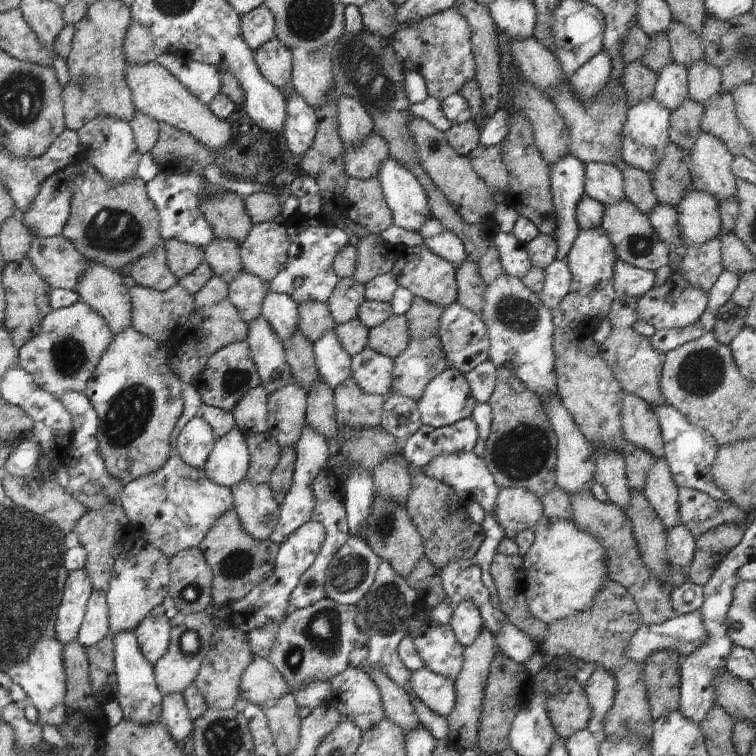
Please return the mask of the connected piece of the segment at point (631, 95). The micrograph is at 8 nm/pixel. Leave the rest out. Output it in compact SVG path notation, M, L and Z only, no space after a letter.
M641 60L624 62L621 82L628 94L628 106L632 107L654 95L657 74Z

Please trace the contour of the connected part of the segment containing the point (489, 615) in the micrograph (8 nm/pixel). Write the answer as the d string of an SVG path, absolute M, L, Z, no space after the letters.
M461 559L456 560L455 562L450 562L450 564L442 568L442 571L440 572L440 580L446 598L441 604L438 604L429 610L429 617L431 620L430 626L439 627L449 624L454 608L456 608L460 602L468 600L478 608L484 626L490 630L490 633L494 635L500 632L500 628L502 628L502 624L504 624L504 620L507 620L507 617L497 606L494 606L494 602L490 600L490 592L488 592L488 588L482 584L481 569L476 566L472 560Z

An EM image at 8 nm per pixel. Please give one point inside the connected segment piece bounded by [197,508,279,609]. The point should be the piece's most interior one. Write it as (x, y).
(238, 563)

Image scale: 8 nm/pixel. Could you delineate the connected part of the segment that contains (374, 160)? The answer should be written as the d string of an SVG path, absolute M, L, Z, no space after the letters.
M370 132L362 144L358 144L354 150L348 150L344 146L344 174L356 179L376 178L380 172L380 162L389 158L388 144L382 136Z

